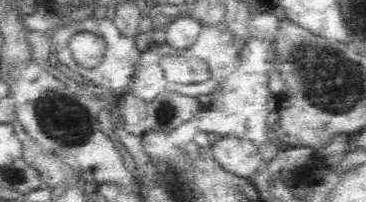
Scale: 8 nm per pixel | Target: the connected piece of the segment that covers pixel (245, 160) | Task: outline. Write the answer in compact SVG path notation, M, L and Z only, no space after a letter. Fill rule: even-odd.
M221 136L210 146L220 167L238 177L248 178L264 165L261 147L246 138Z

